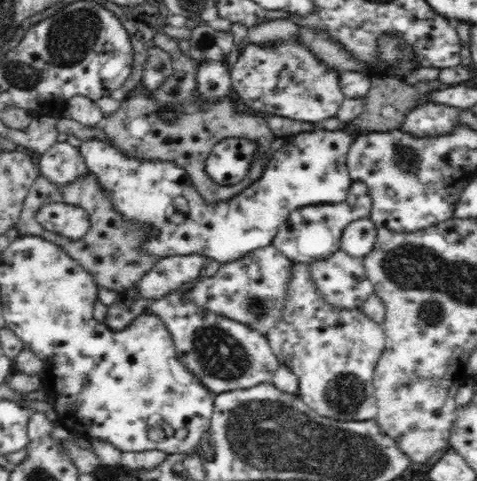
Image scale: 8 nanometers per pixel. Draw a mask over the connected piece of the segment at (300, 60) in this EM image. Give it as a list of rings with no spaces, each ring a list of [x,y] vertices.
[[[299,39],[286,41],[277,47],[249,44],[230,69],[232,87],[249,108],[262,115],[272,114],[309,123],[337,117],[346,98],[339,85],[340,72],[327,69]]]

